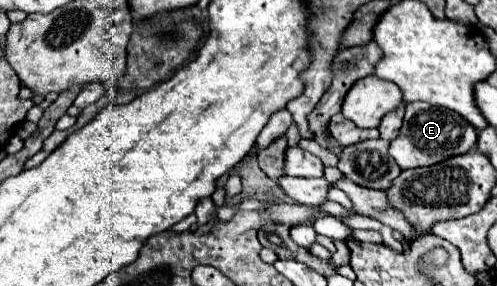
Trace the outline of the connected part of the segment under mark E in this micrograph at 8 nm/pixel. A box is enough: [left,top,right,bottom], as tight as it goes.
[390,102,476,170]

